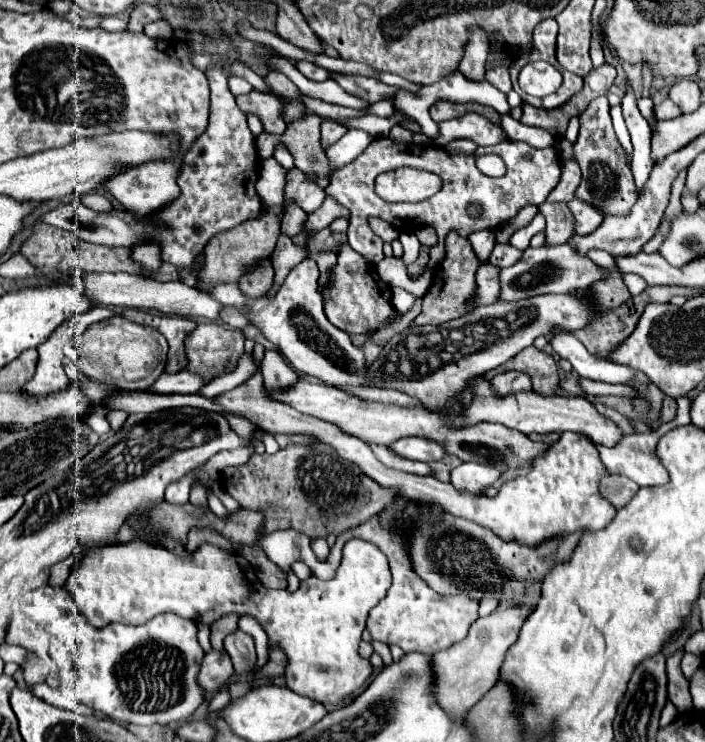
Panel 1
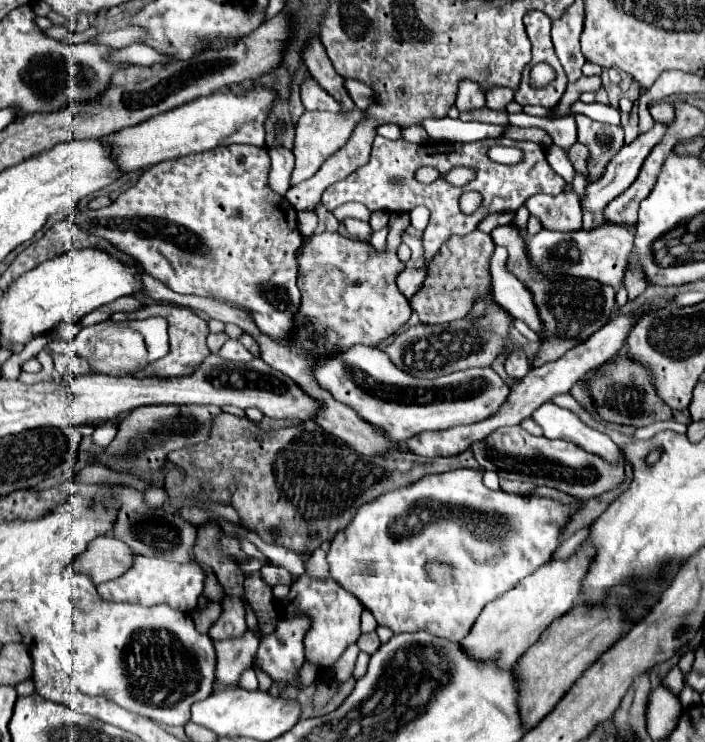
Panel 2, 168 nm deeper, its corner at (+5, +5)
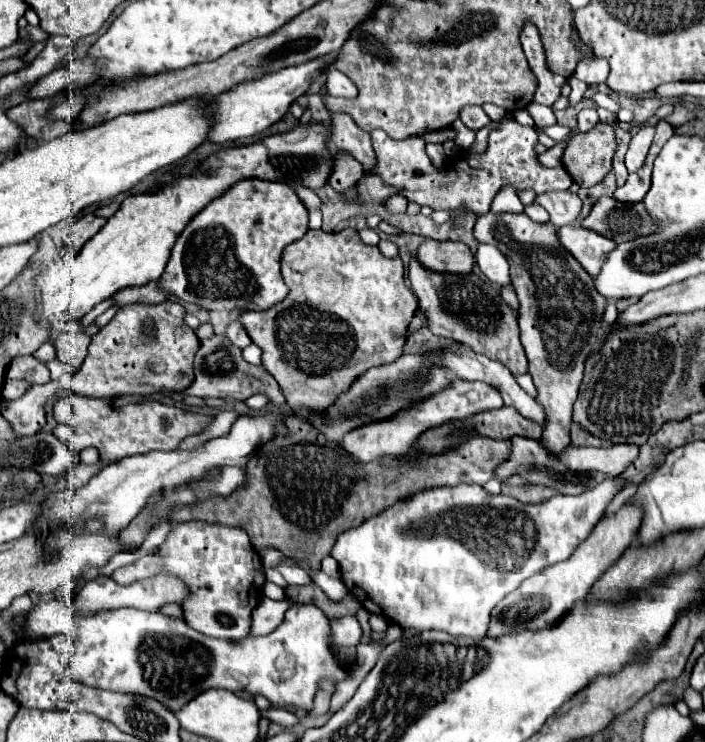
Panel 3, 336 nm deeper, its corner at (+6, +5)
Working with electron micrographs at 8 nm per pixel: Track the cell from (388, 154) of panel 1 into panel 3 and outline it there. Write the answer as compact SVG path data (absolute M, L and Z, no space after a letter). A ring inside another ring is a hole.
M505 121L499 129L491 131L489 135L489 145L487 145L487 151L485 153L473 153L473 151L465 151L465 159L463 159L463 151L455 157L455 159L449 159L449 163L445 167L435 167L431 163L431 159L427 157L425 153L425 141L421 137L409 137L409 139L391 139L385 131L381 129L375 129L371 133L371 143L373 143L373 149L375 149L375 157L377 157L377 163L373 169L365 171L363 177L359 179L359 183L355 185L357 189L357 203L363 205L363 207L377 207L377 205L383 205L389 197L393 195L403 195L407 201L413 201L413 203L419 203L419 205L427 205L435 211L449 211L453 219L463 219L467 213L473 213L473 215L481 215L481 213L487 213L489 207L491 207L491 201L495 199L495 195L505 187L505 185L511 185L515 187L515 191L523 191L523 189L533 189L535 193L547 193L547 191L557 191L557 189L569 189L573 179L567 175L565 167L545 167L541 161L539 161L539 155L535 151L535 145L537 145L537 133L533 127L523 127L519 125L517 121ZM487 167L491 167L487 171ZM415 171L423 171L421 177L415 177Z

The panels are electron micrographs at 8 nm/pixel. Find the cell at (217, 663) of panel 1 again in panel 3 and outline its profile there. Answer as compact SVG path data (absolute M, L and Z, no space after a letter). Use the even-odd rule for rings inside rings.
M261 597L259 605L251 613L251 629L249 637L263 637L273 633L279 623L283 621L283 613L289 607L289 601L273 601L267 597Z

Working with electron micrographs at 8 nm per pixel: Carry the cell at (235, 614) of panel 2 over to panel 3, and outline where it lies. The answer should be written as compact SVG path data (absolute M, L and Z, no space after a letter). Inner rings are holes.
M205 521L175 523L167 541L157 547L155 553L141 557L139 561L119 567L111 573L115 583L127 585L141 577L151 577L157 569L169 569L177 573L191 589L189 601L183 603L185 621L199 633L215 639L237 641L249 633L249 611L257 605L265 583L263 563L253 549L249 537L237 527L217 527Z

